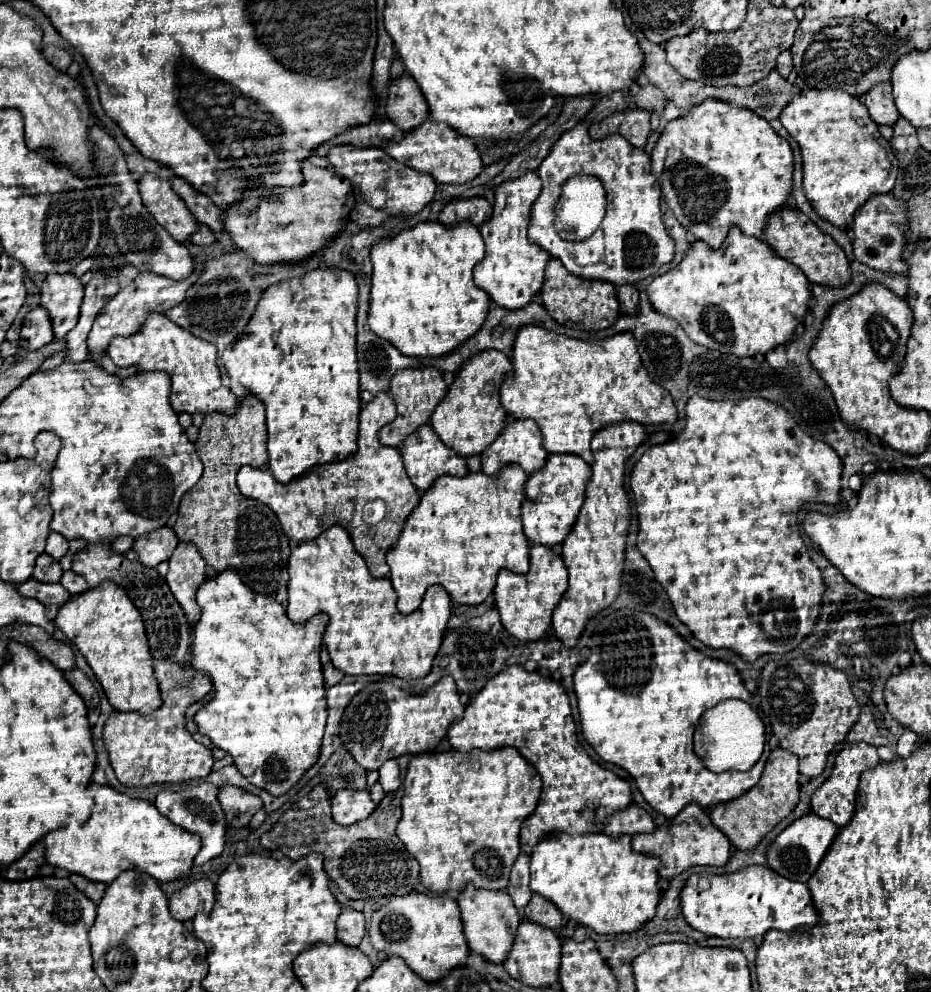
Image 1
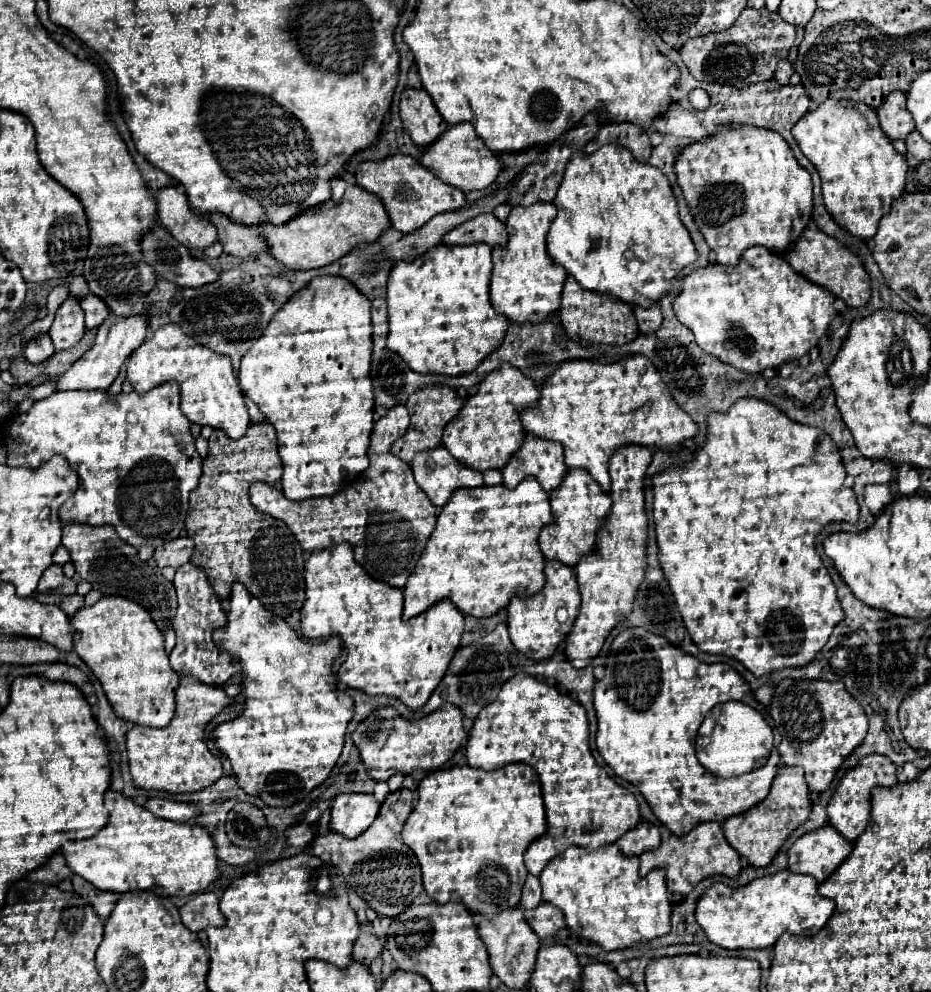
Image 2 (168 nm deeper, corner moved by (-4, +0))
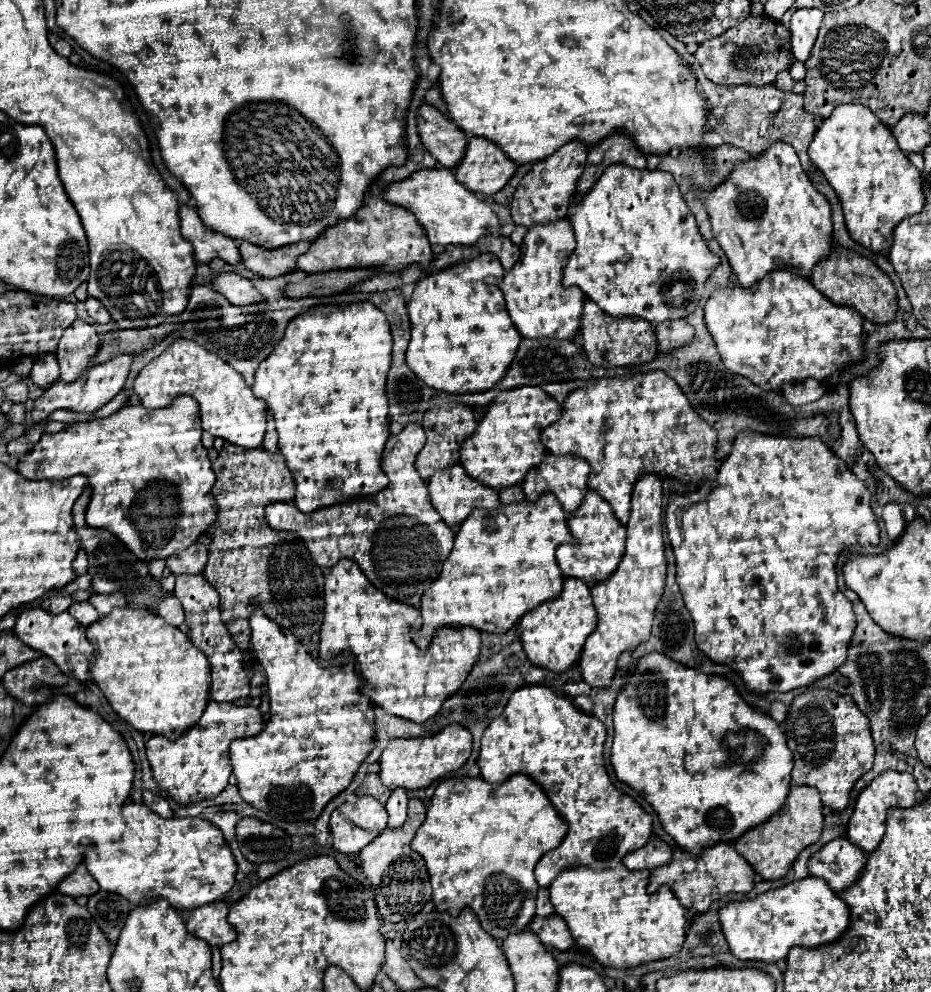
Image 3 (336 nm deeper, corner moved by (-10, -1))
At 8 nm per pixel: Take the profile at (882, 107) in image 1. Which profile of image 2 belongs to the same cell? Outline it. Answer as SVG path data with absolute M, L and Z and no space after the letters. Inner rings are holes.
M894 91L888 95L886 103L876 109L880 127L890 141L906 139L914 131L914 119L906 109L906 95L902 91Z

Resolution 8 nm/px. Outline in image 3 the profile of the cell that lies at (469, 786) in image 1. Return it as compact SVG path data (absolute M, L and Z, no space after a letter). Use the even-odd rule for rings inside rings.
M514 774L502 784L494 786L482 778L460 776L440 782L434 790L426 810L426 820L412 840L412 850L416 850L426 862L432 884L432 902L436 904L436 910L448 910L452 916L456 916L462 906L470 906L482 928L490 936L502 940L510 932L518 932L528 926L534 918L534 902L538 890L534 878L536 860L542 858L548 850L556 848L566 836L566 830L566 822L562 816L558 816L548 796L526 774Z

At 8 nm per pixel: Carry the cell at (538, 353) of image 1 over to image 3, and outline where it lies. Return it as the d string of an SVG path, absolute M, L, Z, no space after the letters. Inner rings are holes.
M638 372L626 378L592 378L584 388L572 390L562 406L562 416L540 432L542 444L554 454L574 454L590 462L588 486L594 488L612 506L616 518L626 524L630 514L630 492L634 480L642 472L654 472L658 476L672 476L682 482L704 482L714 480L718 460L714 458L716 432L696 412L680 392L678 384L662 372Z

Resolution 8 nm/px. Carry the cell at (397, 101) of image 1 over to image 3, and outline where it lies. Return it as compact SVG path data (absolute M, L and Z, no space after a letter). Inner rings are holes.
M420 104L416 112L418 136L424 148L446 168L454 168L458 160L462 160L462 152L466 148L466 134L452 124L440 110L430 104Z

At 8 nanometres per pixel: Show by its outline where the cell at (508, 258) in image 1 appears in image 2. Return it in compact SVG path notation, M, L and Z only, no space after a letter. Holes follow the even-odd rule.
M534 203L532 207L512 207L508 217L508 245L492 249L492 283L490 301L496 313L512 323L542 323L560 309L560 295L568 273L556 267L546 253L546 235L556 217L554 203Z

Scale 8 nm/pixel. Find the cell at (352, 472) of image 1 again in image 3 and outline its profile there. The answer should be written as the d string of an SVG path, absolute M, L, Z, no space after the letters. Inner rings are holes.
M408 424L400 434L388 438L382 452L382 470L390 484L380 494L348 500L310 514L300 512L294 502L274 502L266 506L266 522L274 530L294 530L306 542L312 560L320 568L330 568L340 558L350 558L358 562L368 580L386 596L418 608L422 592L438 576L454 544L452 528L432 508L426 482L414 468L414 456L422 450L424 442L426 436L420 424Z

